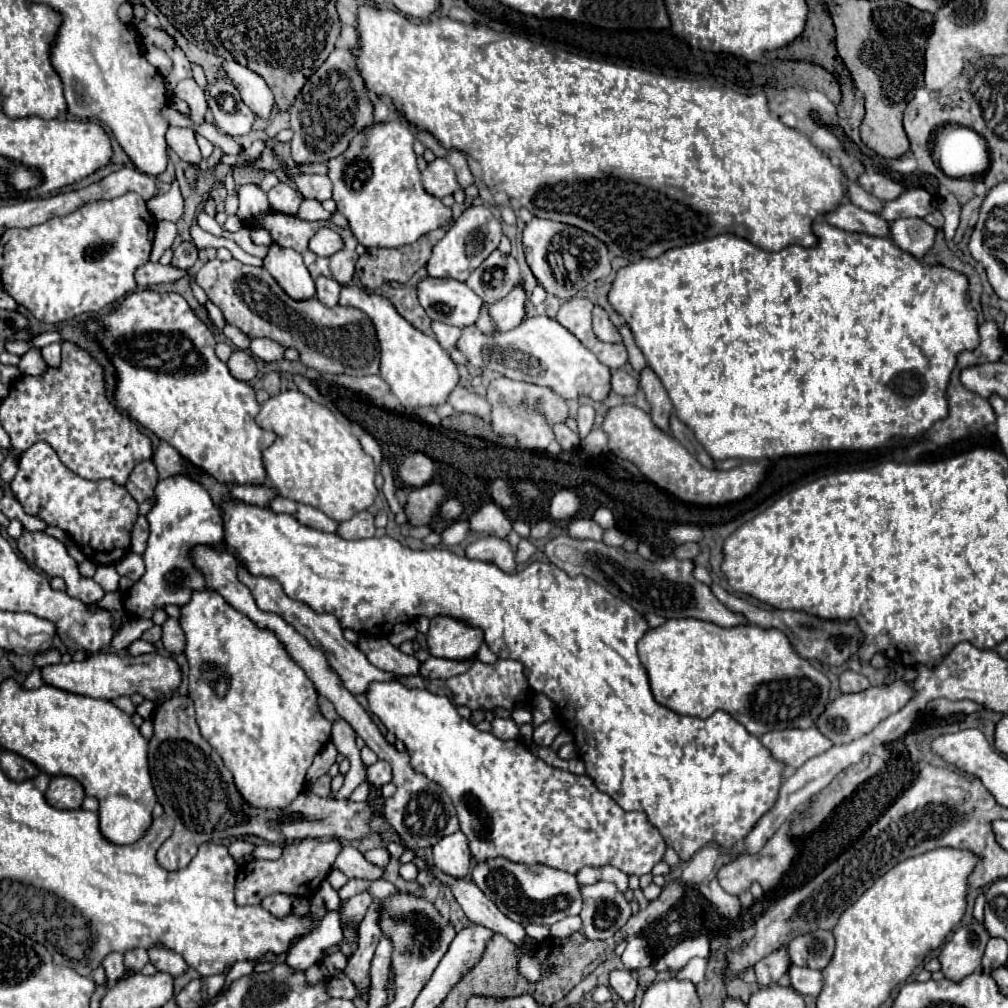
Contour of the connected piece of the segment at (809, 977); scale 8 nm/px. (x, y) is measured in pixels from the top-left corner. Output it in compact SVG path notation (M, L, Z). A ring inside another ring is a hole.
M793 965L793 967L789 967L789 977L791 977L793 989L803 995L819 995L819 991L823 987L821 971L815 971L809 967Z

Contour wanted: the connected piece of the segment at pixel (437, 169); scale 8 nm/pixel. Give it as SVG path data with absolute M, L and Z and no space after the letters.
M435 159L423 171L423 187L429 195L443 199L445 195L453 195L459 189L453 167L445 159Z

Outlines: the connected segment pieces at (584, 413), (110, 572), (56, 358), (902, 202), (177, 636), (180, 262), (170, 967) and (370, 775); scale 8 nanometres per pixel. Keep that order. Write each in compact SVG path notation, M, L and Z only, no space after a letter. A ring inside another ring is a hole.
M581 405L579 407L579 415L577 415L577 427L579 427L579 437L585 439L587 433L593 427L593 419L595 419L595 411L591 405Z
M101 565L95 571L95 581L105 589L105 591L117 591L119 589L119 573L115 571L113 565Z
M51 343L51 345L43 347L41 353L43 353L43 359L47 361L49 367L59 367L59 363L61 363L61 343Z
M909 189L899 199L885 201L883 211L879 211L879 215L891 223L901 217L925 217L933 209L935 201L925 189Z
M169 617L167 623L163 625L163 647L171 653L171 655L181 655L185 653L185 635L183 635L183 629L179 625L177 619Z
M189 241L189 243L181 243L175 253L173 253L173 259L171 259L171 265L177 267L177 269L191 269L197 261L197 247Z
M155 945L149 949L149 961L155 965L157 971L171 973L173 977L179 977L187 969L187 963L183 961L181 955L177 955L175 951L171 951L167 947L161 947L161 945Z
M377 761L375 765L367 767L367 781L373 783L375 787L383 787L385 783L391 781L391 765L387 761Z

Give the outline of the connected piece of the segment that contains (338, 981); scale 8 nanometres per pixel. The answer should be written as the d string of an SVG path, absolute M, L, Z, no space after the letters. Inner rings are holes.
M343 973L331 977L329 993L331 993L333 997L343 997L343 999L355 999L355 997L359 997L359 993L355 991L355 985L353 985L351 979L347 979Z

